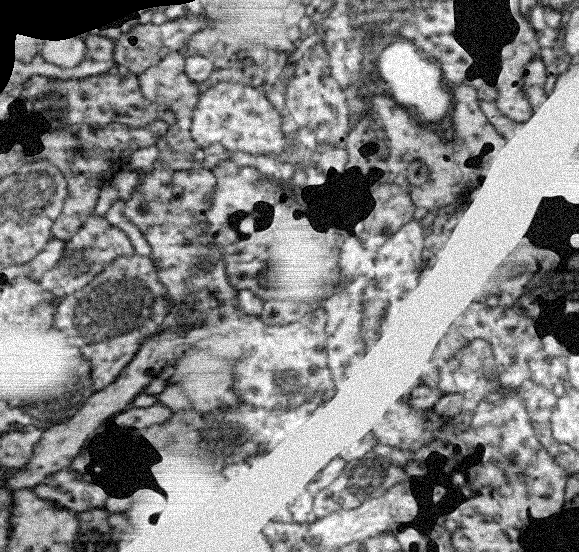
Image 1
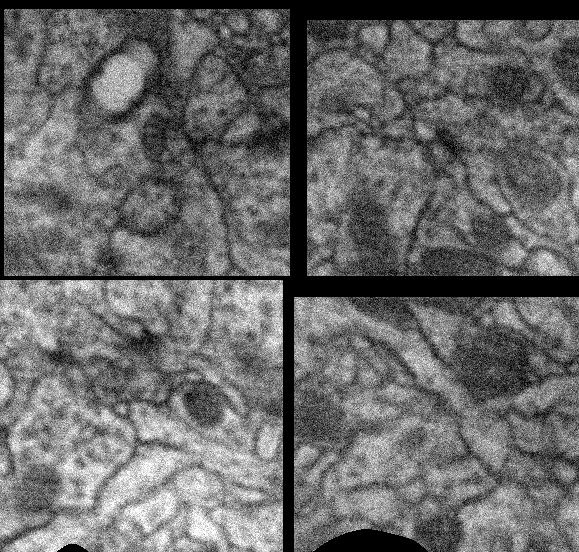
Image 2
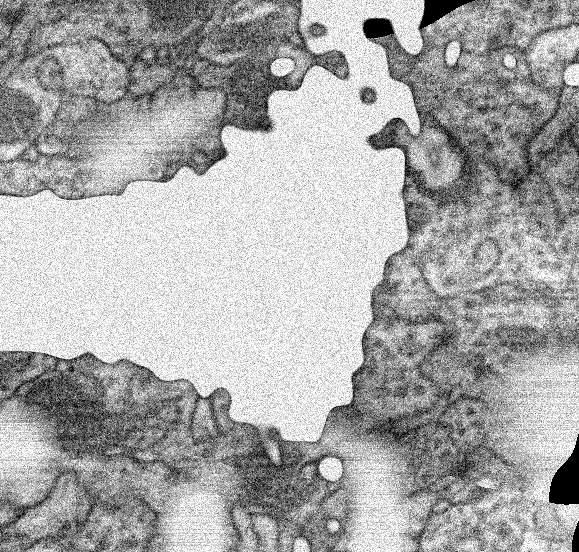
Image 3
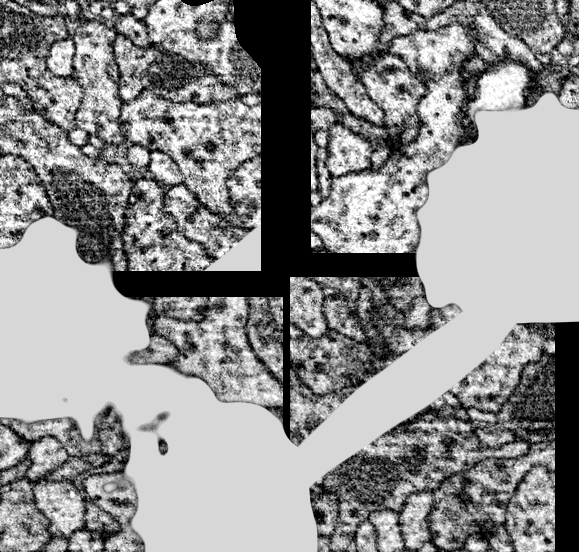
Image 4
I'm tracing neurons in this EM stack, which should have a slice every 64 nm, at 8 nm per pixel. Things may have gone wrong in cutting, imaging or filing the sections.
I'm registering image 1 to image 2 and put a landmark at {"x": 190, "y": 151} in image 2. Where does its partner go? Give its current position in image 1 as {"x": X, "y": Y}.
{"x": 345, "y": 150}

